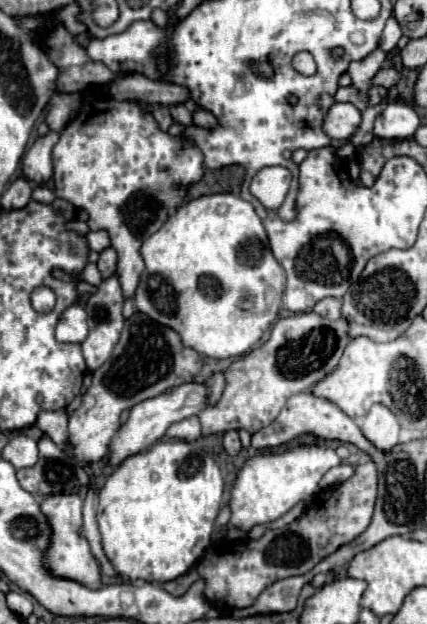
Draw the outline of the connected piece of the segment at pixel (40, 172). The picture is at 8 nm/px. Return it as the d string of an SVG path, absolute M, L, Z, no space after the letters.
M50 131L42 139L36 139L36 143L24 155L22 171L30 181L34 181L38 185L44 185L52 179L52 175L54 175L52 147L58 143L58 137L60 137L60 133Z

